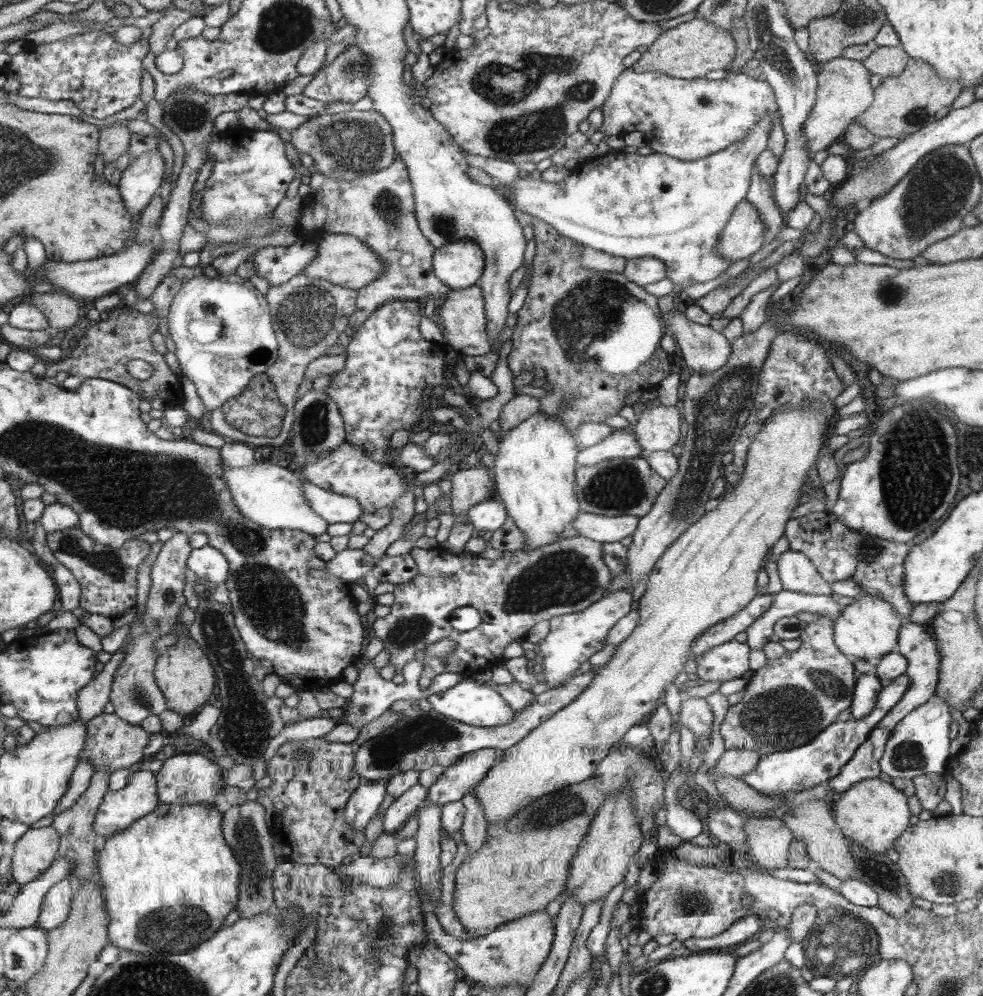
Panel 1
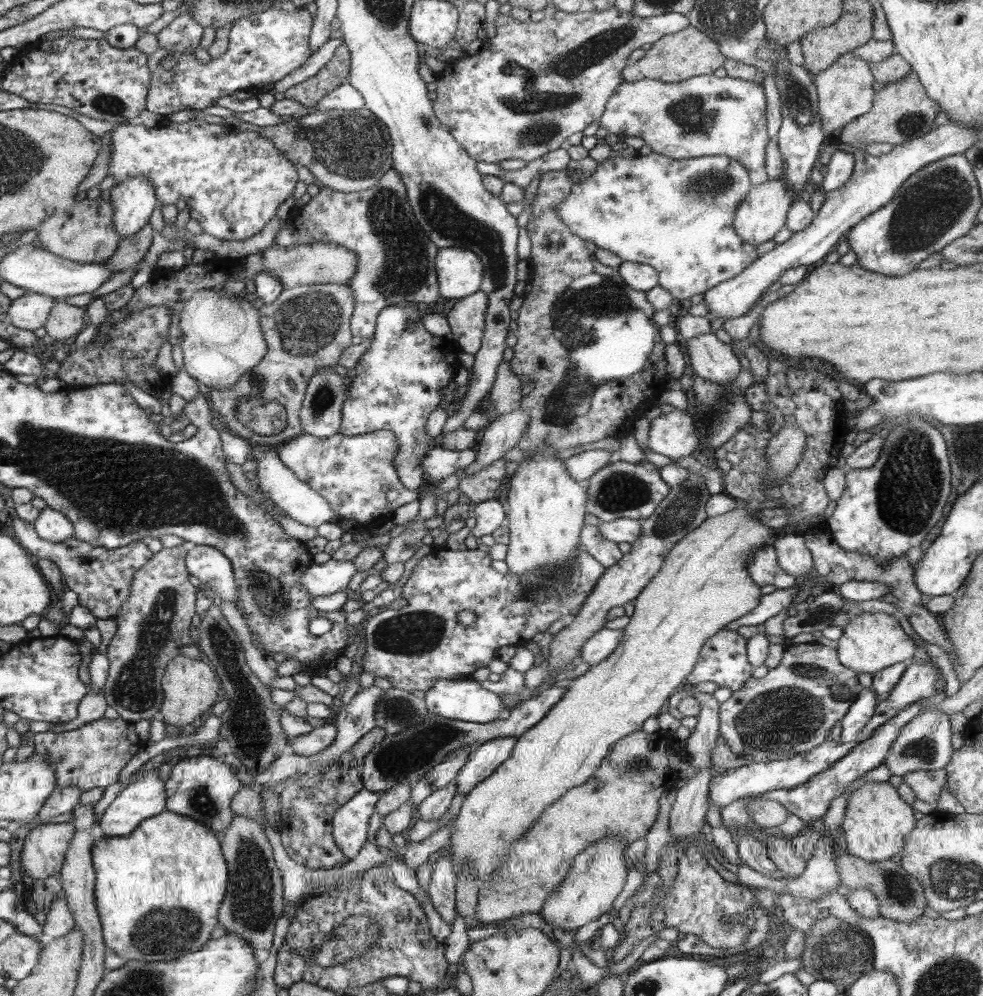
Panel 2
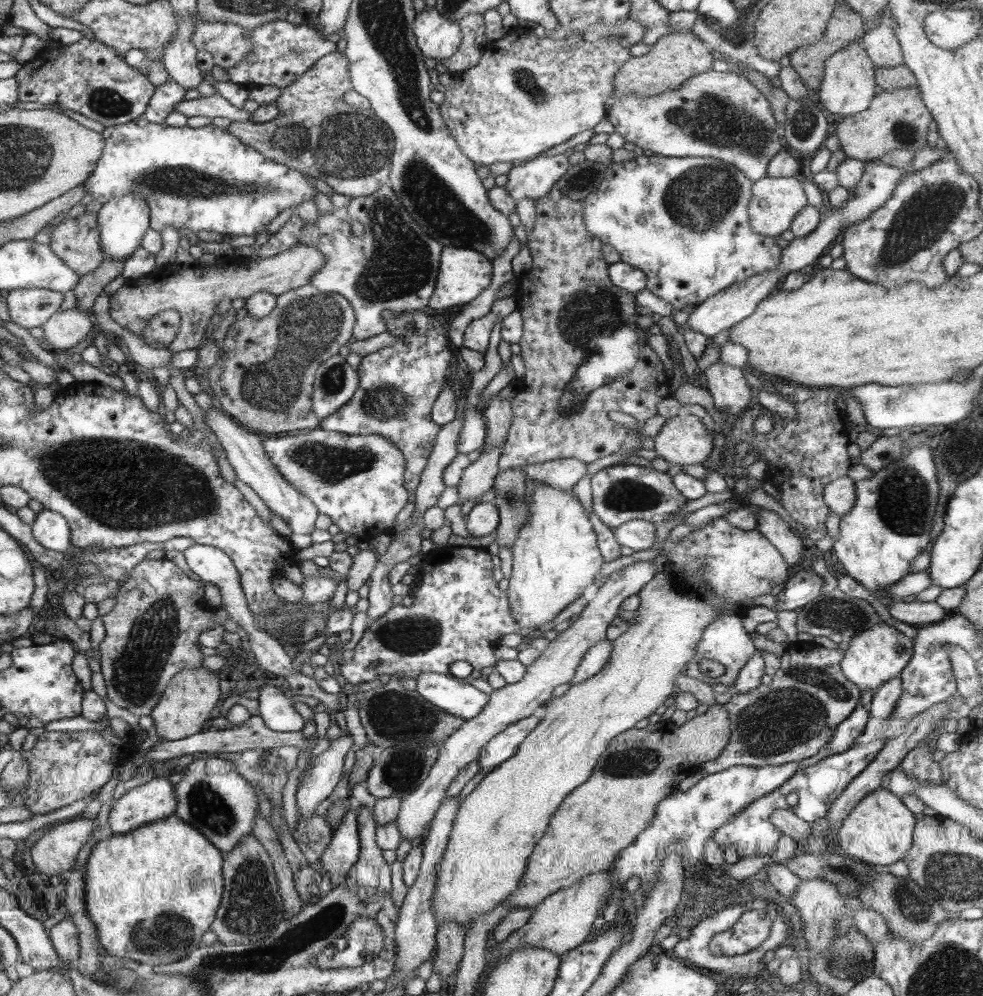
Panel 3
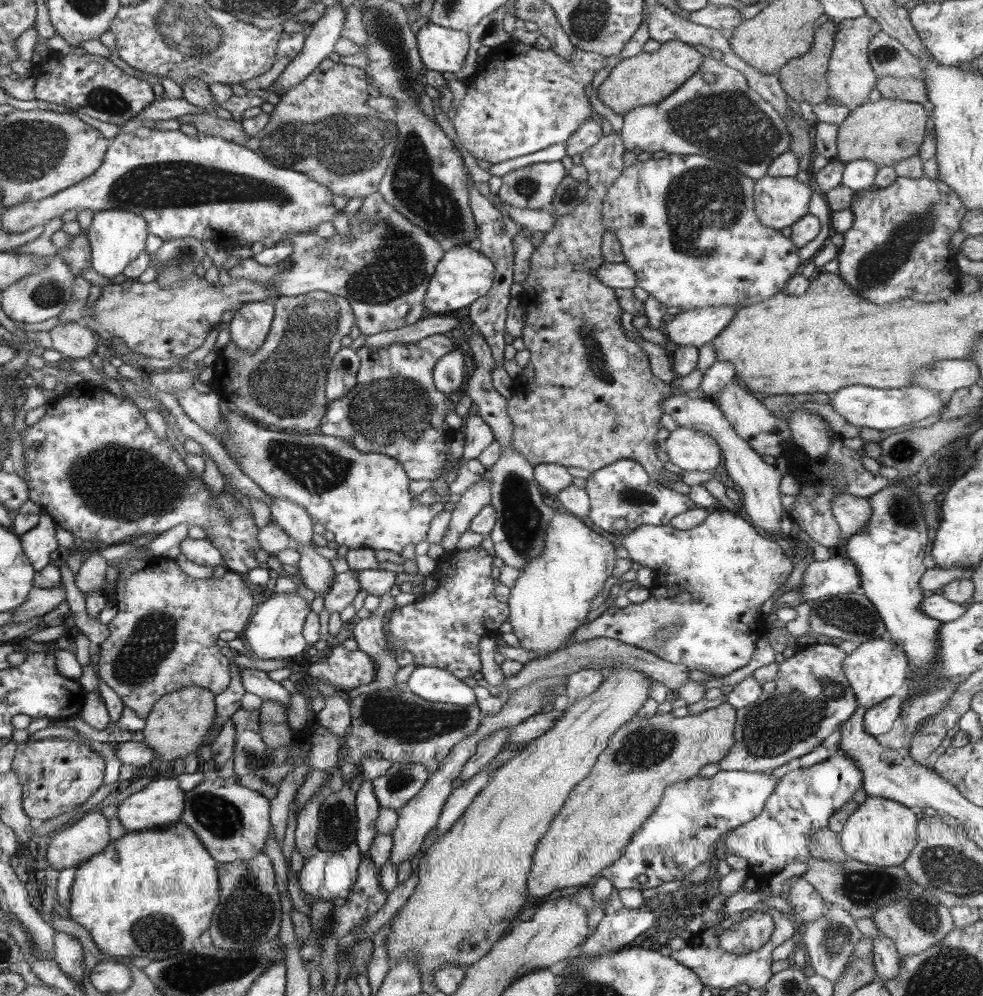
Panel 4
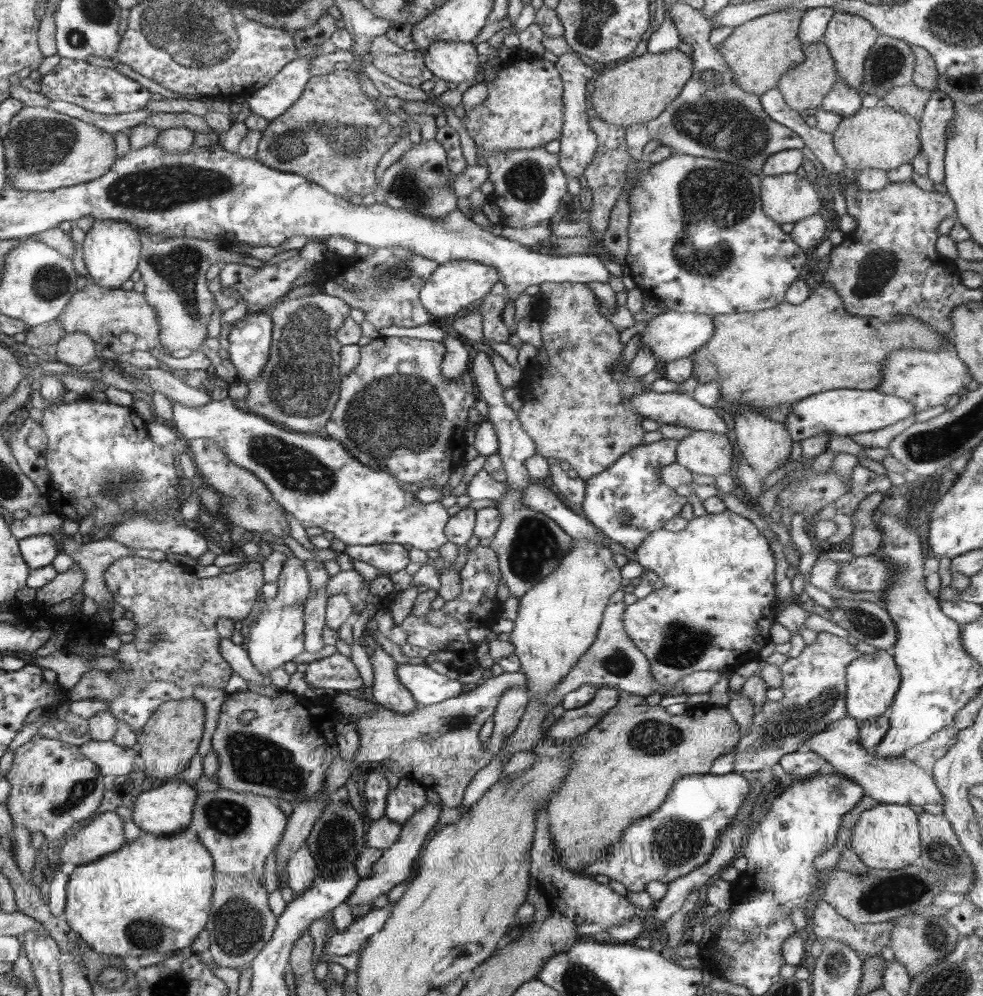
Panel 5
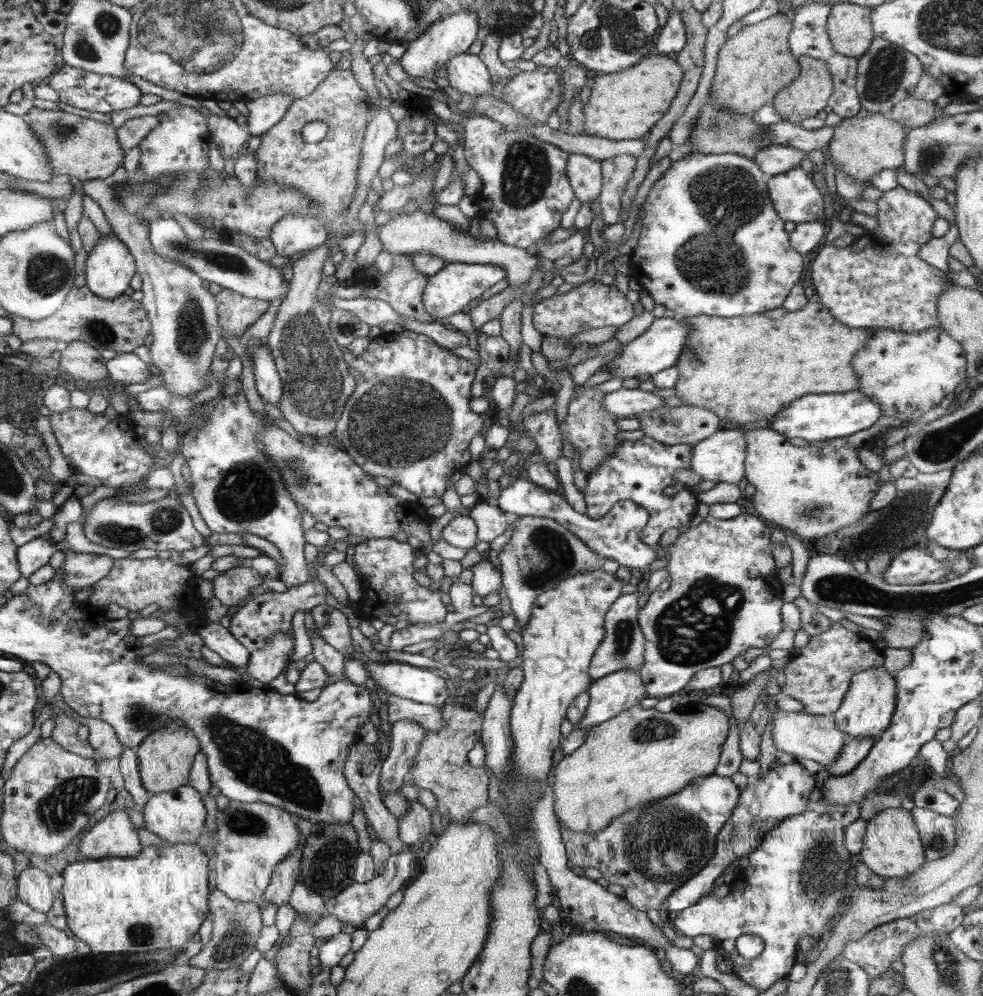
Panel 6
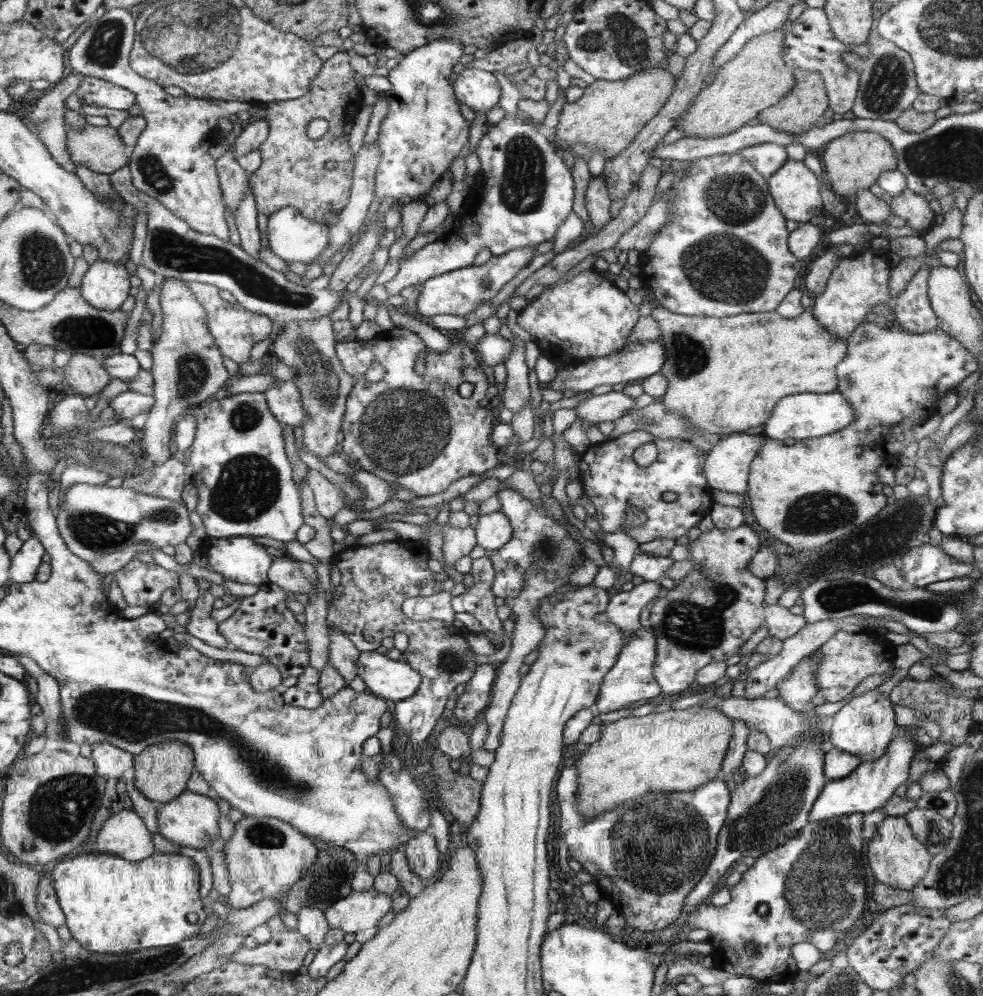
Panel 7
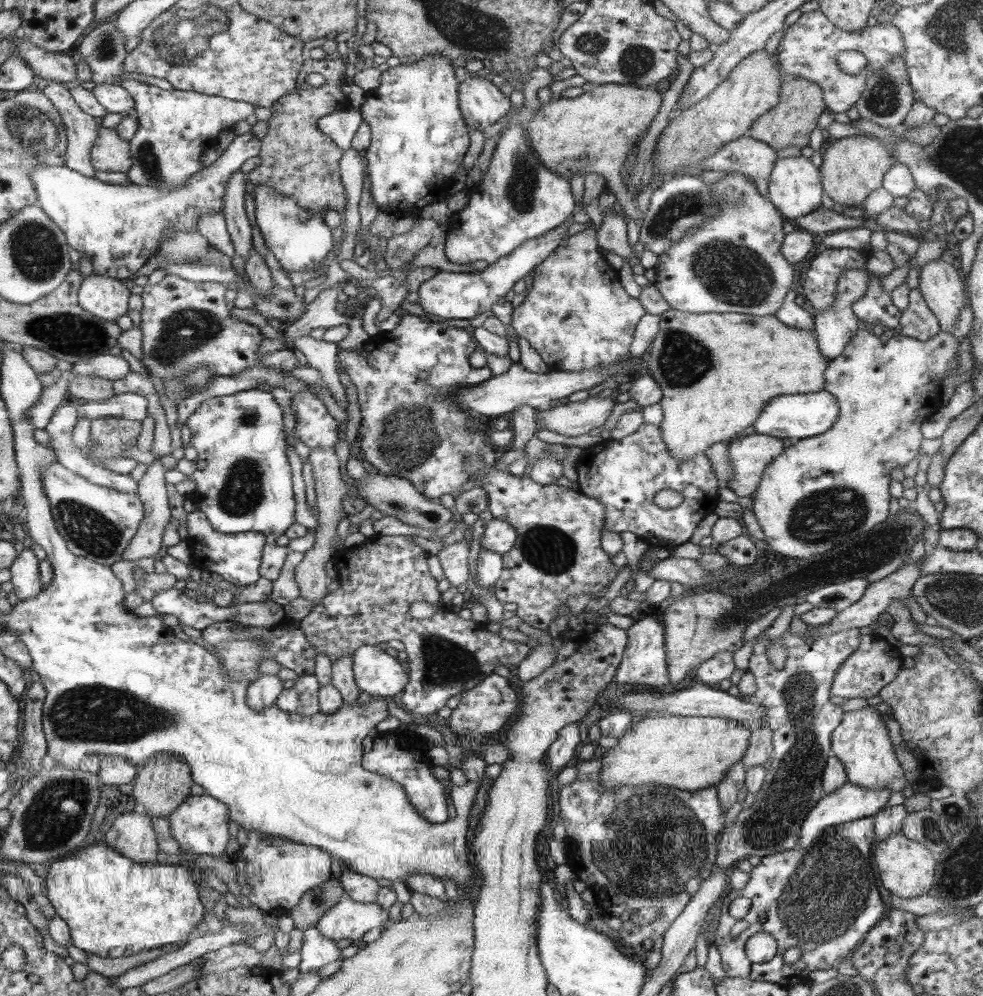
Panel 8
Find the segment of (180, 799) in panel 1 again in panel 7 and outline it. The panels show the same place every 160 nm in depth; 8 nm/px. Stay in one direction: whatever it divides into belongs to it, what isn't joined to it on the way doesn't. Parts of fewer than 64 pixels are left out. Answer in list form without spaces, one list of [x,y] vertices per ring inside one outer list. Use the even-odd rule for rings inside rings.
[[[245,815],[235,824],[235,831],[223,851],[231,886],[225,901],[231,909],[249,908],[270,898],[284,904],[294,884],[309,872],[319,853],[313,840],[292,824],[276,817]]]

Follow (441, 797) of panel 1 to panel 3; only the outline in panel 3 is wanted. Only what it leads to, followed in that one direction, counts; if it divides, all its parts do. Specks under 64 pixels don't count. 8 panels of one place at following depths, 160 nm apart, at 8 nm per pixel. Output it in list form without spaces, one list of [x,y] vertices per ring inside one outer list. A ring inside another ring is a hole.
[[[538,707],[528,718],[524,718],[510,725],[506,730],[494,736],[480,751],[479,772],[488,774],[498,765],[506,762],[516,752],[520,743],[528,736],[531,730],[538,725],[545,716],[545,707]]]

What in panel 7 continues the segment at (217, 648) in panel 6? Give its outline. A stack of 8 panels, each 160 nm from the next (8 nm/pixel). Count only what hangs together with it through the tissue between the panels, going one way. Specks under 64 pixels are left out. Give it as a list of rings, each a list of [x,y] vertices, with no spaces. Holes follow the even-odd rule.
[[[205,590],[198,598],[198,604],[190,610],[186,630],[196,638],[200,638],[216,648],[232,648],[227,640],[218,632],[217,624],[210,615],[212,612],[215,596],[210,590]]]

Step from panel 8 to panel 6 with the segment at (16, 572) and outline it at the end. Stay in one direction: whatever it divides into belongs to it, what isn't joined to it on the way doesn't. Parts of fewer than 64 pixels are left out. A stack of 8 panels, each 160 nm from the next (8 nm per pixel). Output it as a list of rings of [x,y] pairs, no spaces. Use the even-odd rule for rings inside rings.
[[[38,537],[17,548],[22,577],[28,579],[36,570],[48,564],[50,557],[57,551],[57,545],[50,540]]]

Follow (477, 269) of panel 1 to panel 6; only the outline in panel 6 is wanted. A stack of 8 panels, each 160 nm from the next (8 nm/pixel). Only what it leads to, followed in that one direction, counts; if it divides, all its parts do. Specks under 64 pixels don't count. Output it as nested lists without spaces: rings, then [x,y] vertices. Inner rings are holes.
[[[447,264],[441,271],[429,276],[428,286],[425,287],[424,292],[426,312],[435,318],[444,318],[462,312],[474,298],[478,298],[490,286],[498,284],[507,274],[505,269],[495,264]]]

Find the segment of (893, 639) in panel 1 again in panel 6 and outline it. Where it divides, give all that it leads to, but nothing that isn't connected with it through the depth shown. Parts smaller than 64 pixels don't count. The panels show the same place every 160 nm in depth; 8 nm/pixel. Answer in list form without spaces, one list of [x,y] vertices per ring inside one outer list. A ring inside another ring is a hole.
[[[883,664],[864,668],[851,678],[848,692],[843,698],[839,710],[832,716],[835,718],[836,728],[845,732],[847,736],[871,736],[875,742],[890,726],[896,709],[895,678],[886,671]]]

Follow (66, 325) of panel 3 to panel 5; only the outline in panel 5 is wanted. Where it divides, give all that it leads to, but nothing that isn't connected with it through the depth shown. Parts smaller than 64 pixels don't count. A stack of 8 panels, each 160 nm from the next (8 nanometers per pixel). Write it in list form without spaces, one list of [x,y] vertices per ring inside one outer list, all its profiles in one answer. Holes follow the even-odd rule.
[[[75,332],[65,335],[55,344],[57,353],[53,357],[58,362],[76,367],[96,360],[96,344],[87,334]]]

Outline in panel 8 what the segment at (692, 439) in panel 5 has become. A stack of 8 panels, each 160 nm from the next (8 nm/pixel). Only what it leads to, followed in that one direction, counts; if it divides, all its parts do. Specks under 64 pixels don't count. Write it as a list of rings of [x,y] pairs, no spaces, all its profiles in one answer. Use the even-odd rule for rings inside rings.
[[[753,433],[728,442],[727,459],[732,468],[732,479],[724,487],[731,488],[738,497],[752,497],[755,494],[762,473],[776,457],[784,452],[782,439]]]

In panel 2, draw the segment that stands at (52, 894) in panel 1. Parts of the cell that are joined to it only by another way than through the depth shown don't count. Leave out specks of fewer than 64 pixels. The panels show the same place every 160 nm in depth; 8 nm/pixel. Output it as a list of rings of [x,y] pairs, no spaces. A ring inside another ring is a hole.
[[[60,890],[42,923],[41,941],[44,945],[48,945],[54,939],[70,934],[75,928],[75,921],[72,913],[68,911],[65,894]]]

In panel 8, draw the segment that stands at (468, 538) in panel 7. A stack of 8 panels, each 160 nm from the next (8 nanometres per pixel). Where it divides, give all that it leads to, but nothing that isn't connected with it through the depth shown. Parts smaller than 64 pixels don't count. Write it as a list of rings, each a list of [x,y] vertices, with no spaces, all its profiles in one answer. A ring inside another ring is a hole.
[[[463,540],[444,545],[444,548],[436,555],[444,569],[444,577],[450,581],[452,587],[462,586],[468,581],[468,575],[470,575],[468,554],[470,554],[470,549]]]

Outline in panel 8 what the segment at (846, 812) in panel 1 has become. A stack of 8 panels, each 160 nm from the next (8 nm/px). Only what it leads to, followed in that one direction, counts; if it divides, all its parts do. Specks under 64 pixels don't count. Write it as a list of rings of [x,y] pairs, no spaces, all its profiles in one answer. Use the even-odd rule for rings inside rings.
[[[897,832],[886,840],[877,841],[873,847],[874,866],[878,870],[878,876],[882,880],[882,886],[900,898],[916,898],[928,895],[935,880],[937,860],[929,848],[918,841],[910,840]]]

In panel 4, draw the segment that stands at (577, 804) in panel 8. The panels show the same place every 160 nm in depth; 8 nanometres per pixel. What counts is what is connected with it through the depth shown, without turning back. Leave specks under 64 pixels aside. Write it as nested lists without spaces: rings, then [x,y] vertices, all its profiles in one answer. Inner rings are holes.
[[[721,770],[710,778],[696,775],[690,780],[670,784],[665,788],[660,804],[644,821],[644,824],[634,832],[618,860],[603,868],[600,876],[610,879],[616,889],[633,888],[640,891],[660,886],[664,882],[672,882],[672,880],[683,882],[696,866],[700,866],[710,858],[710,853],[716,850],[715,844],[728,830],[734,830],[742,824],[754,820],[754,817],[760,817],[768,797],[774,792],[778,781],[772,777],[772,771]]]

